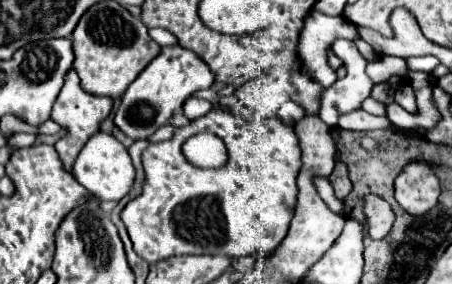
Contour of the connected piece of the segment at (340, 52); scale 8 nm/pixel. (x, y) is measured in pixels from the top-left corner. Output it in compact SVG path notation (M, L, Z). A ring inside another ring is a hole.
M337 40L331 52L335 52L335 56L341 58L347 68L347 78L340 79L340 83L329 87L320 101L319 117L323 118L330 128L334 128L339 116L361 108L363 100L371 94L373 82L365 74L367 60L359 54L353 42Z

